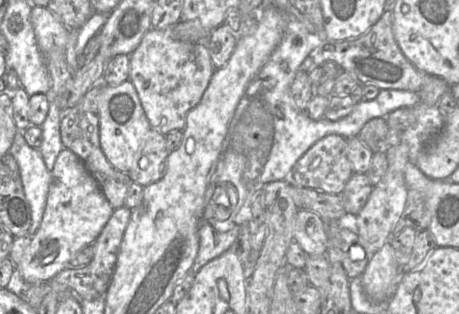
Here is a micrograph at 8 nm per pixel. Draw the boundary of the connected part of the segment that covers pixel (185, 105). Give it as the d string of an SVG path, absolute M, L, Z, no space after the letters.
M151 28L129 60L129 79L151 128L165 136L172 131L183 131L188 112L200 102L216 70L208 46L178 41L171 37L170 30Z

